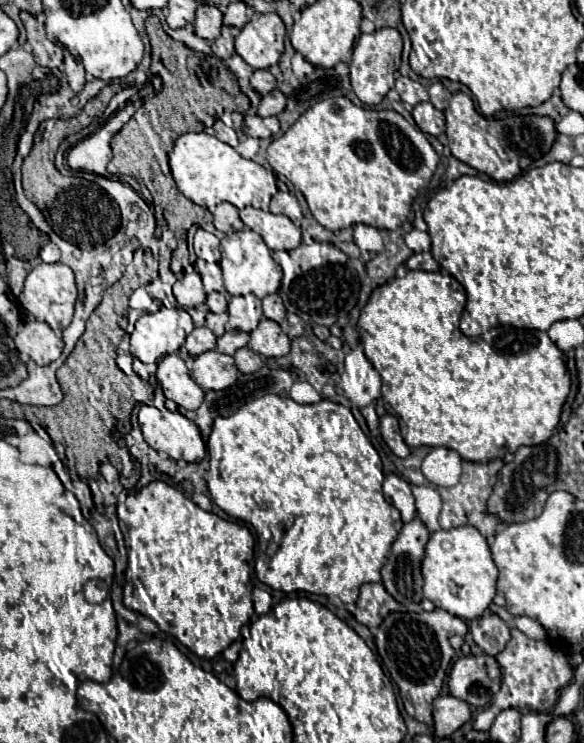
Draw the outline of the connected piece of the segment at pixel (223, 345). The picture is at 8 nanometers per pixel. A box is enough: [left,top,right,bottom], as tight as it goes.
[216,331,250,355]

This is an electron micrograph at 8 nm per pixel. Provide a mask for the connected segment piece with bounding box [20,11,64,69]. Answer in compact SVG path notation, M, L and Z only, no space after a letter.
M22 11L20 19L22 19L24 29L28 33L28 43L32 45L32 53L34 53L36 63L42 67L50 67L50 69L60 67L62 65L62 53L64 53L62 45L50 41L46 37L44 27L28 11Z

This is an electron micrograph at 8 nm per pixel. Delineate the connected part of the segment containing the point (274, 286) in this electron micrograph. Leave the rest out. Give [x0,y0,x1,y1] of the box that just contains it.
[220,229,280,297]

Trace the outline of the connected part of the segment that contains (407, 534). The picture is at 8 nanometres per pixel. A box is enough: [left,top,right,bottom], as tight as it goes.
[382,517,432,605]

